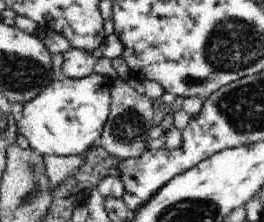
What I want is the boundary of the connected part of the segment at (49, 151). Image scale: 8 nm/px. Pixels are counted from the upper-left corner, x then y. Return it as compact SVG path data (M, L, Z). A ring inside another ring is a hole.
M93 73L84 79L56 78L39 96L23 104L22 118L17 122L18 130L29 141L37 154L72 156L85 153L87 148L99 142L101 132L111 110L110 90L113 79Z

